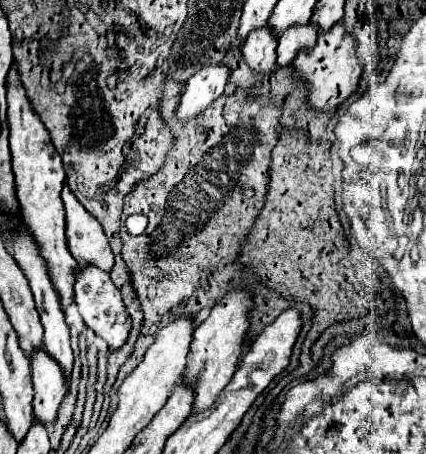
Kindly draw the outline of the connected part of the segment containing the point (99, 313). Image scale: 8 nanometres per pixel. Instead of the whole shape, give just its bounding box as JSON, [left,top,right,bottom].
[75,269,131,349]

